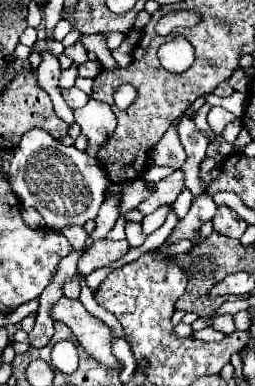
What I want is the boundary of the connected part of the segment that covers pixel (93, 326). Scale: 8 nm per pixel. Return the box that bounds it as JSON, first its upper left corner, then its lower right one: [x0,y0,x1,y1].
[52,296,120,368]

